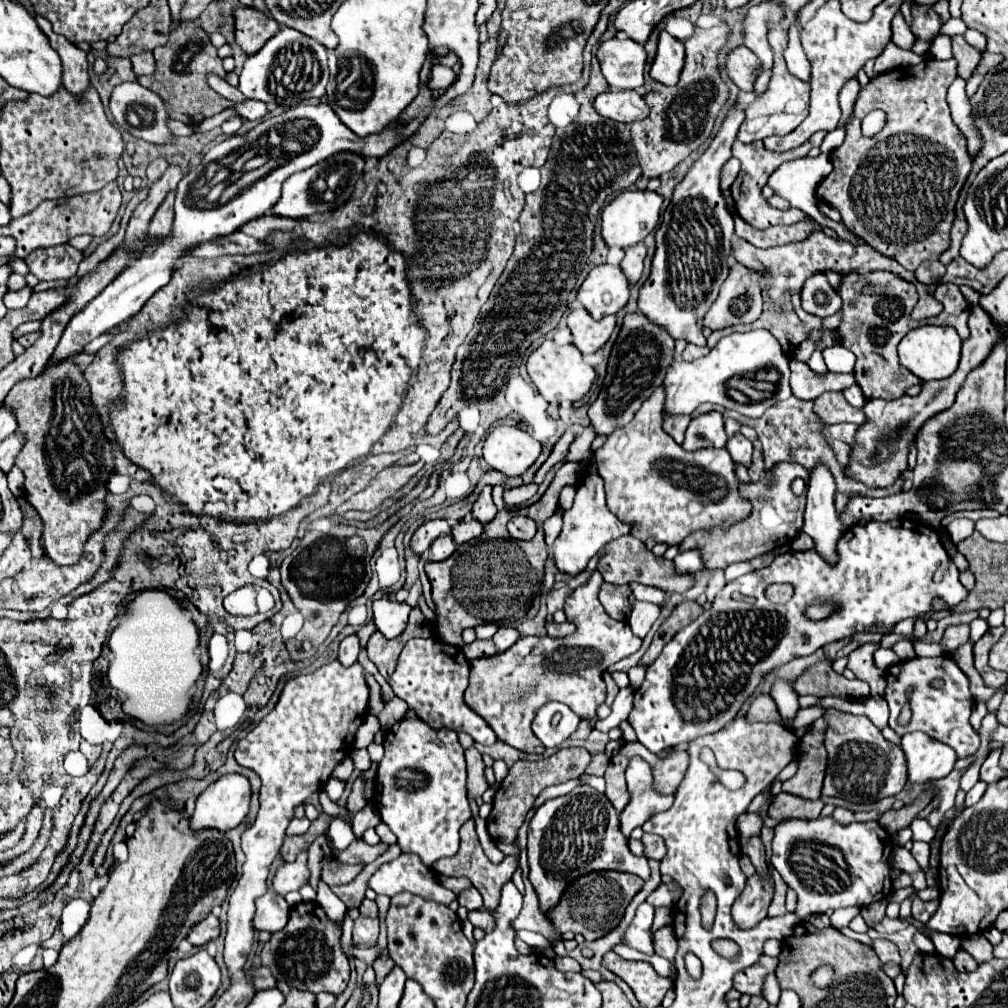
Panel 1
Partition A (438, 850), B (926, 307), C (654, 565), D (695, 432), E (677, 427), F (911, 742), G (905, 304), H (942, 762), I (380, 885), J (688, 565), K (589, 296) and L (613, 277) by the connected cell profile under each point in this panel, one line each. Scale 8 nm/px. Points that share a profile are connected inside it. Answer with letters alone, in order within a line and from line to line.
A
B
C
D
E
F H
G
I
J
K L

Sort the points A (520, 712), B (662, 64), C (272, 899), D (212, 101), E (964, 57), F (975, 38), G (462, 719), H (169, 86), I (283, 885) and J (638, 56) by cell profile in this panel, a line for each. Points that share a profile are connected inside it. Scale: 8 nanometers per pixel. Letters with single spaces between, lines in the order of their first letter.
A
B
C
D H
E
F
G
I
J

